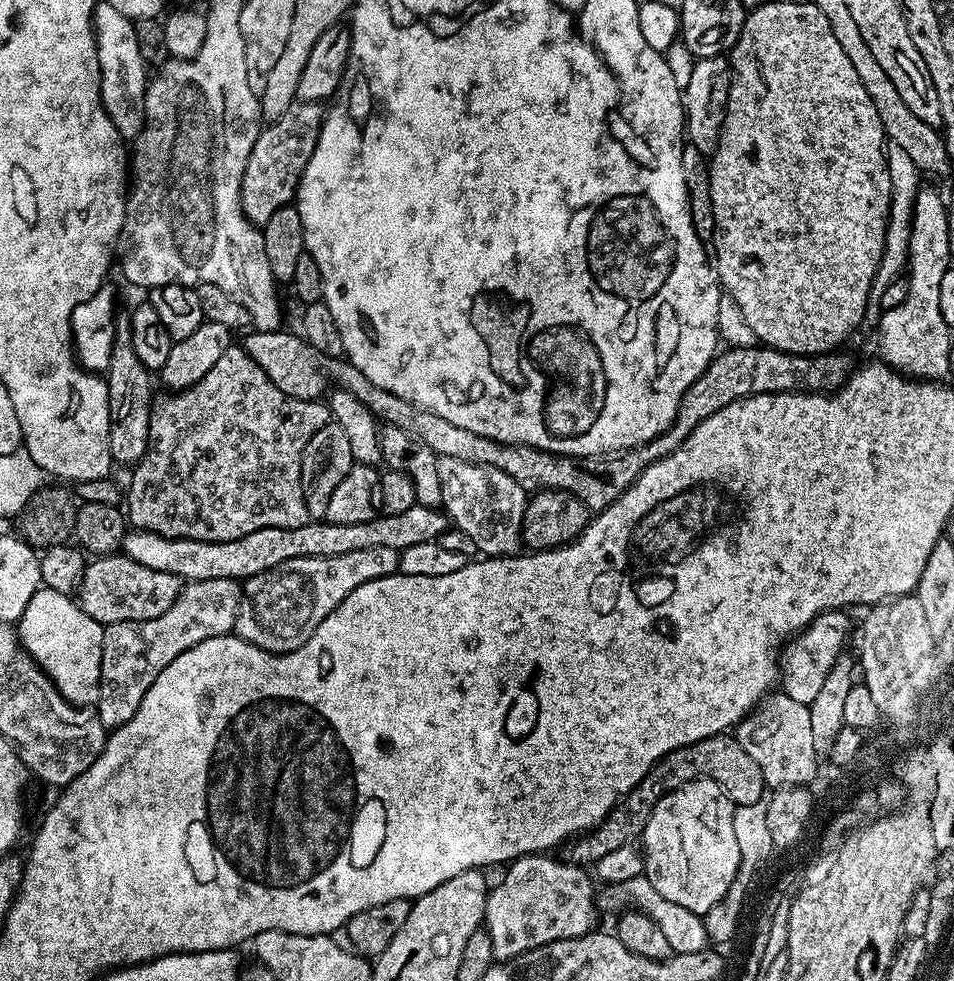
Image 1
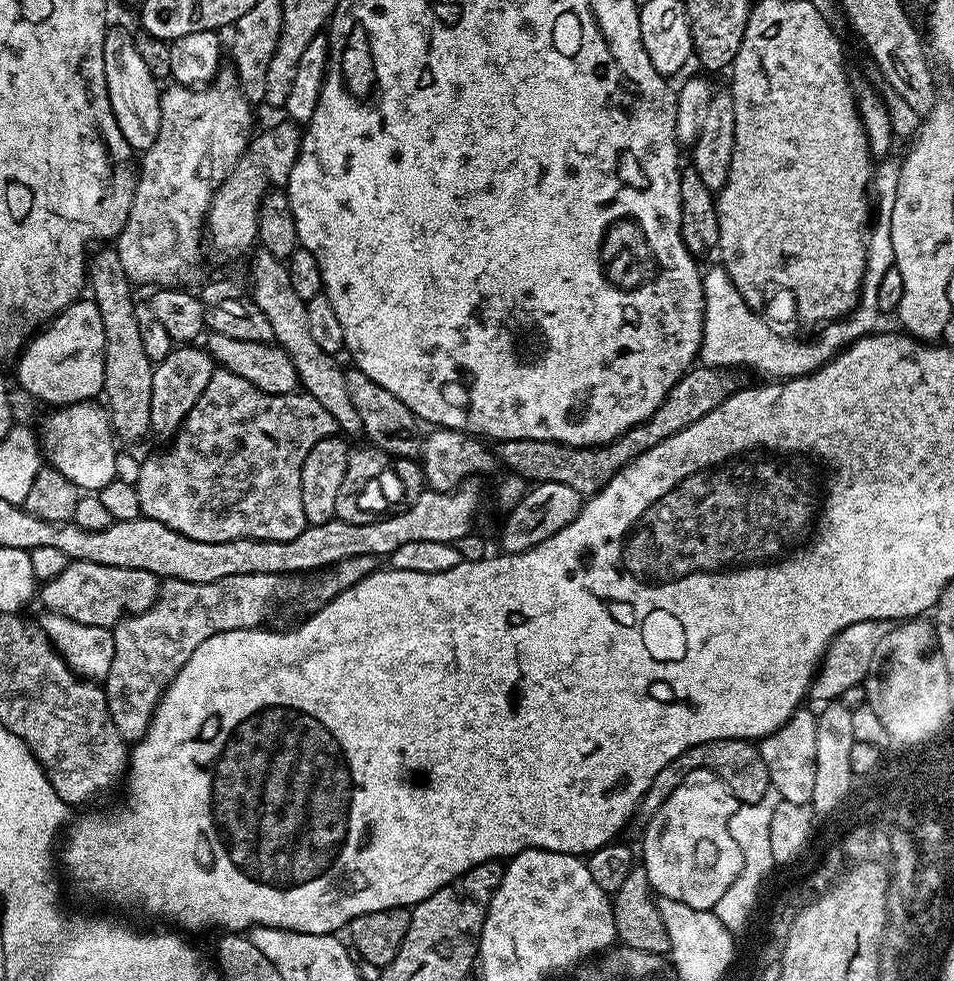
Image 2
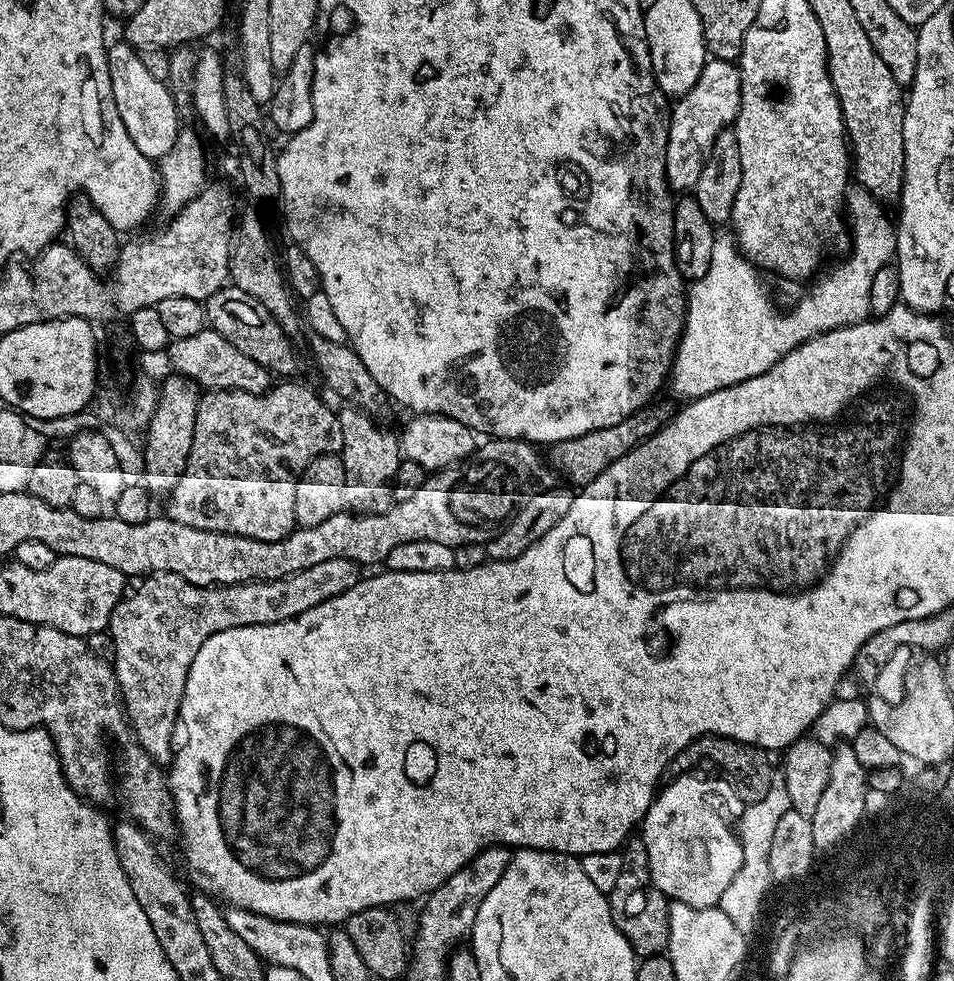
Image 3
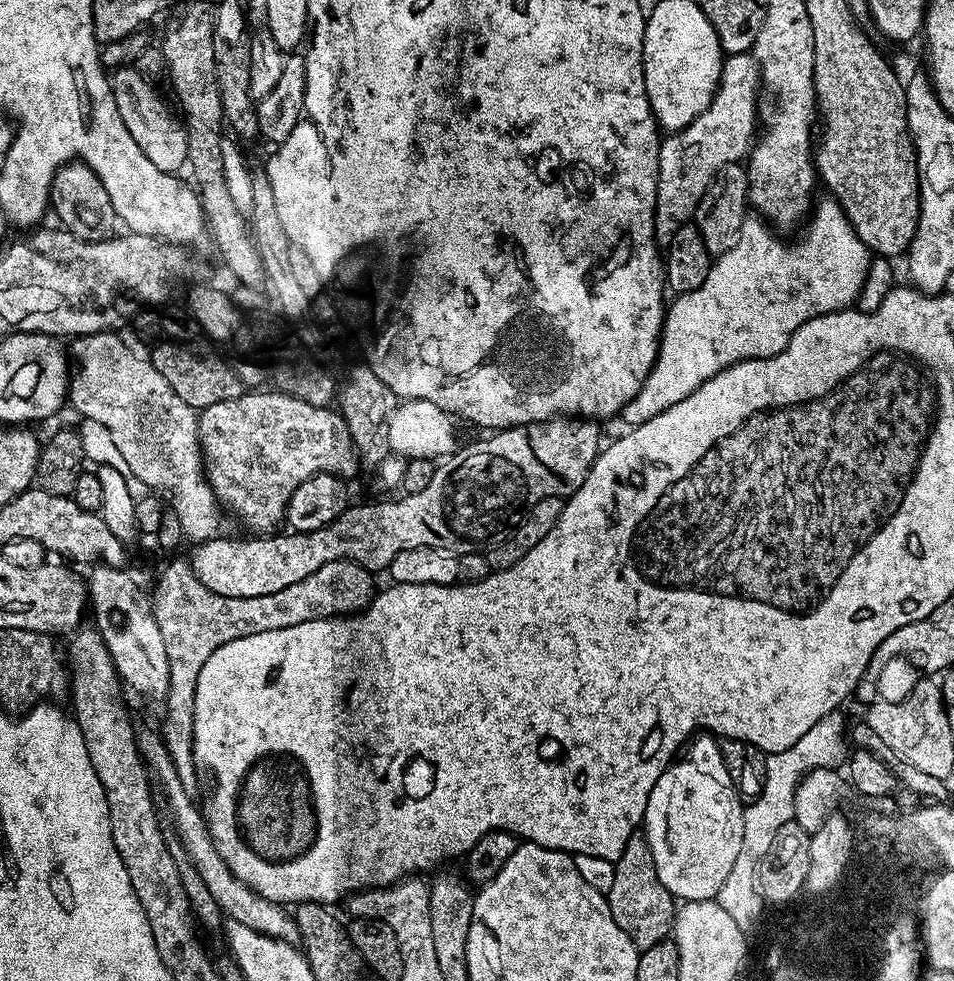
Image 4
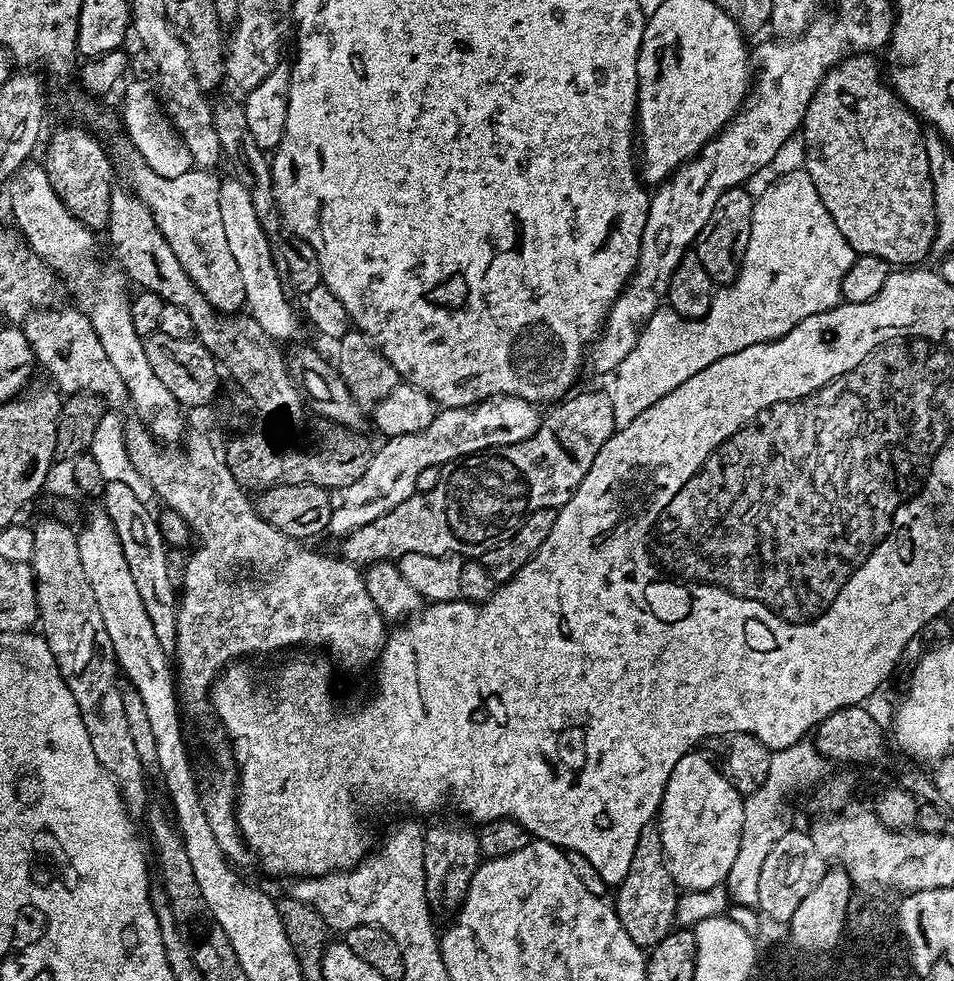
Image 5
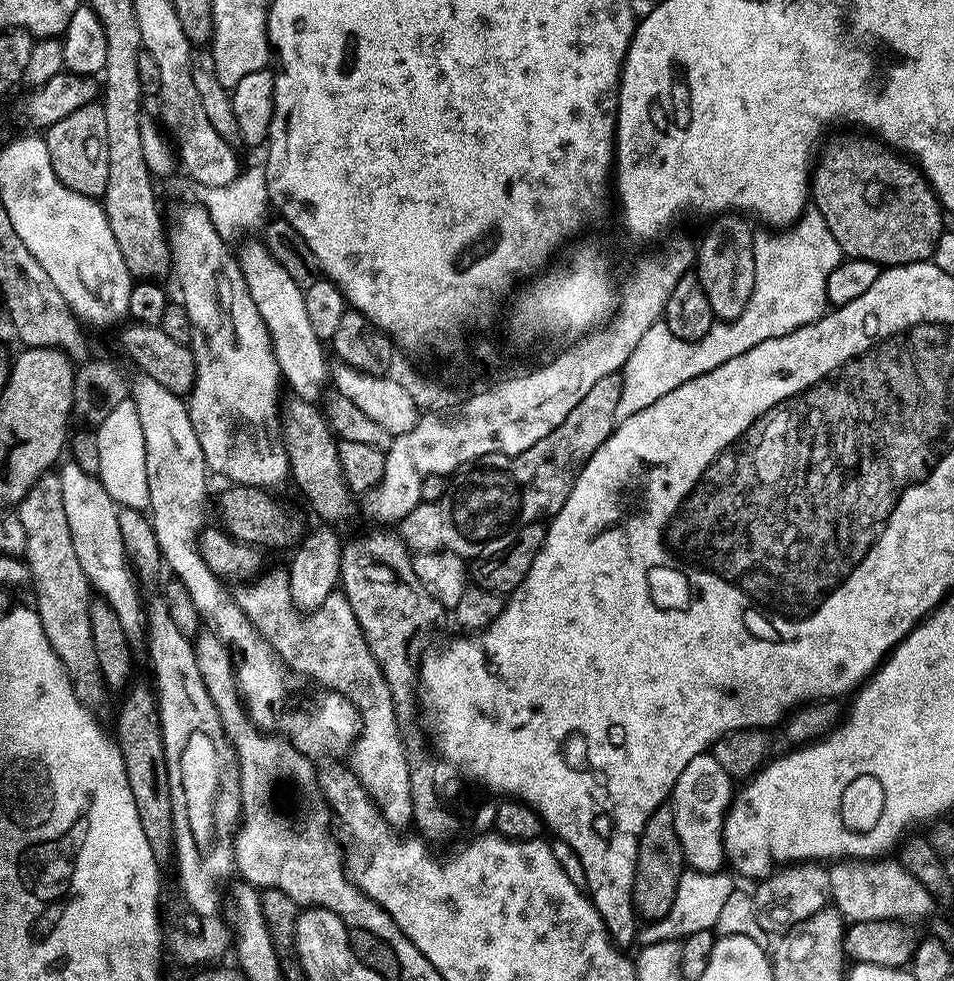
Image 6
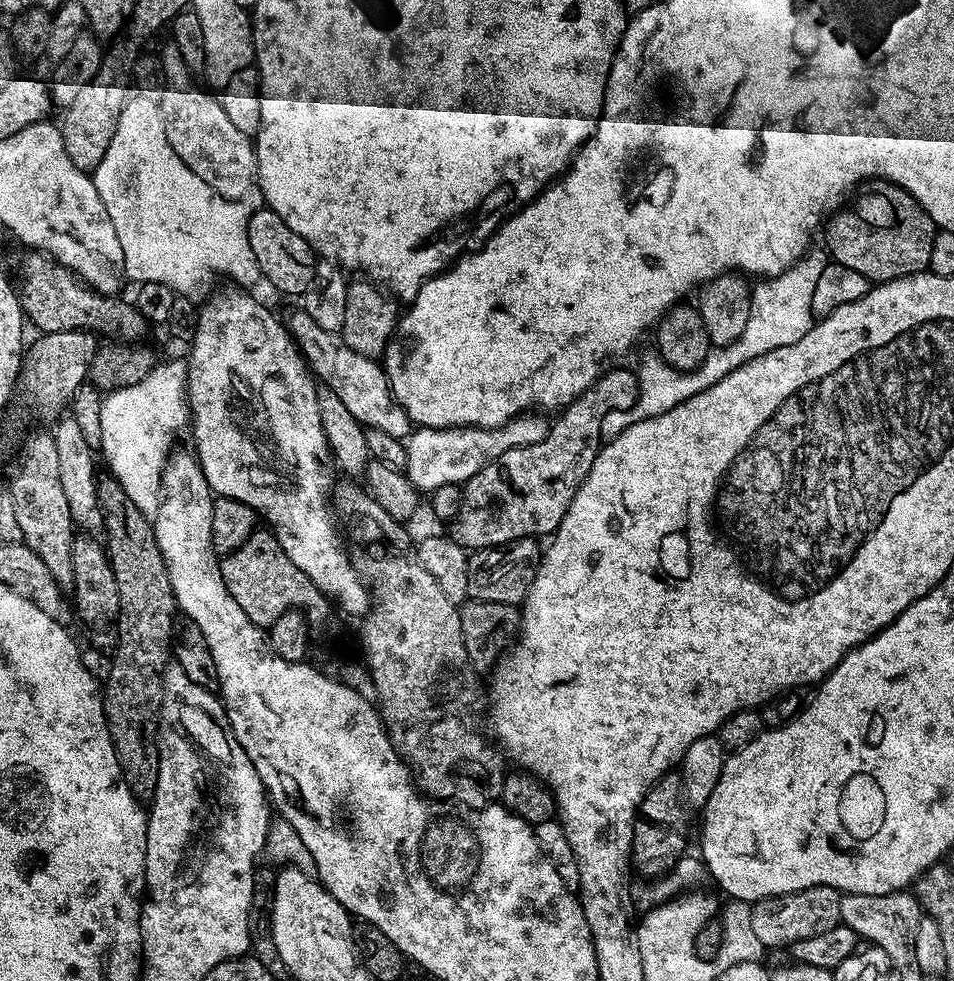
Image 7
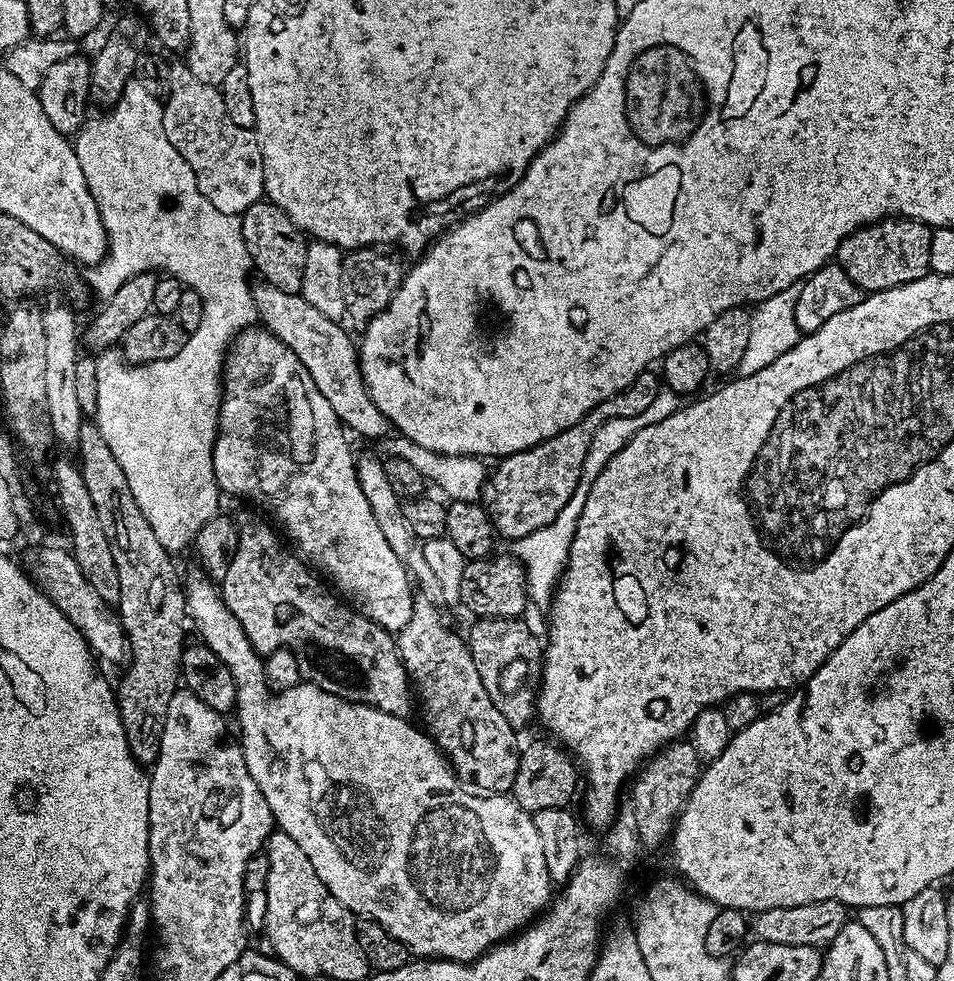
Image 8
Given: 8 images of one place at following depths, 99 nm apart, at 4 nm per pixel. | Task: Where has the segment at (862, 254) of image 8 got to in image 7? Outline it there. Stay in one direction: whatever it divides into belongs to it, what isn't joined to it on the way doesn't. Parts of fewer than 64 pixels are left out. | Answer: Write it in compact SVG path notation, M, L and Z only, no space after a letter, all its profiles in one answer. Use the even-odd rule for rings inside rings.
M877 179L867 181L851 203L833 212L826 232L827 228L827 255L837 264L858 270L870 282L897 280L925 271L930 262L930 249L934 247L934 234L938 231L930 214L922 210L907 190Z

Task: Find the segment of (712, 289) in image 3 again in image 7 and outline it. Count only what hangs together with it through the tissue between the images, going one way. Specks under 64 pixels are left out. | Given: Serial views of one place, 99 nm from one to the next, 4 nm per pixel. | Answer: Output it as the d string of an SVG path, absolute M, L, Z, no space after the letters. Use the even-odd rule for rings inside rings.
M809 250L797 264L792 264L786 271L778 272L771 278L761 279L761 284L757 283L752 290L750 319L746 322L746 330L742 330L742 338L721 348L713 347L702 366L689 372L680 372L677 368L665 364L659 355L646 357L636 372L638 394L634 397L632 405L629 408L613 408L606 414L606 418L602 418L603 439L610 441L634 422L642 422L646 418L666 414L666 410L674 410L674 406L694 398L694 394L706 391L710 386L714 386L714 382L722 382L722 378L738 370L738 366L746 366L746 362L770 350L790 346L798 342L798 338L805 336L814 323L812 302L816 283L822 270L830 262L829 257L823 251L820 252Z

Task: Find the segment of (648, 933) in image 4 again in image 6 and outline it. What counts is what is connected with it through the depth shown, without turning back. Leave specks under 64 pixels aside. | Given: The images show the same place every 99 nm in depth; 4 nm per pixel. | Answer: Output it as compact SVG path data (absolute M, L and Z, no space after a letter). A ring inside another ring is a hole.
M662 806L650 814L640 835L640 845L636 855L636 873L632 887L632 907L637 917L660 920L672 912L676 904L676 891L680 888L680 875L686 872L684 851L674 830L674 814L671 807Z

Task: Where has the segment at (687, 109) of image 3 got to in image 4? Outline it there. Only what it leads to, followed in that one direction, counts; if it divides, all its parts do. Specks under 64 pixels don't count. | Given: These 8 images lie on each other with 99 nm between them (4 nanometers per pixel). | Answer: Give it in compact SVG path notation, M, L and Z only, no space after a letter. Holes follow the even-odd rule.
M743 52L728 56L720 75L720 85L716 88L716 97L710 106L706 106L694 122L661 139L656 195L657 237L670 238L681 224L691 221L712 179L725 166L743 161L751 153L758 132L758 97L761 92L760 62L755 55Z

